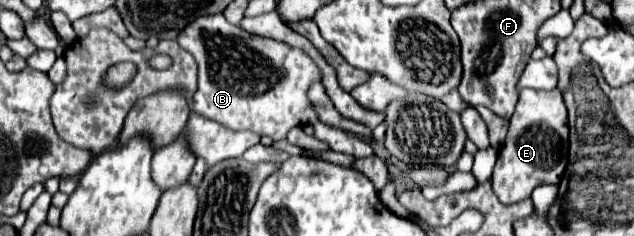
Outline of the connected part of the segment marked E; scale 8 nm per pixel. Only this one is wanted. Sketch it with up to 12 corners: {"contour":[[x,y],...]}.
{"contour":[[522,88],[492,186],[502,204],[558,184],[568,112]]}

